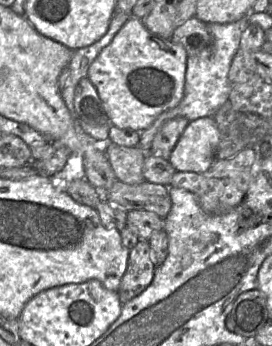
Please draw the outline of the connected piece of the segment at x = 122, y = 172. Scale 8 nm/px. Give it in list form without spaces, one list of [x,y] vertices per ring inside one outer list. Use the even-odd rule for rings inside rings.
[[[109,141],[105,155],[119,181],[130,185],[145,181],[143,164],[146,153],[139,147],[123,147]]]

